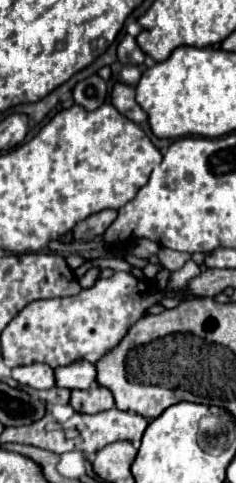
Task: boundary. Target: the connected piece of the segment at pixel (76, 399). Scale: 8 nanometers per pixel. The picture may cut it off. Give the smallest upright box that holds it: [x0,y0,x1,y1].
[69,383,115,413]

